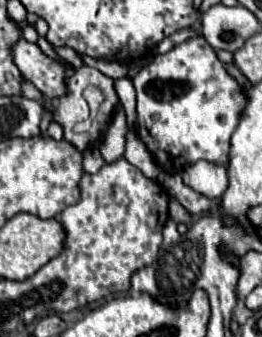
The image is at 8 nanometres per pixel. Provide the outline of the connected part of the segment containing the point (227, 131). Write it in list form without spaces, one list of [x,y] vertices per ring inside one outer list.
[[[202,36],[186,40],[166,54],[158,54],[148,66],[144,66],[138,72],[138,76],[132,82],[138,100],[138,136],[166,172],[182,170],[184,166],[194,164],[196,160],[210,160],[214,164],[228,162],[230,136],[234,134],[240,114],[246,106],[246,94],[242,86],[226,72],[224,64],[218,60],[216,52],[210,48],[210,44],[206,44]]]

